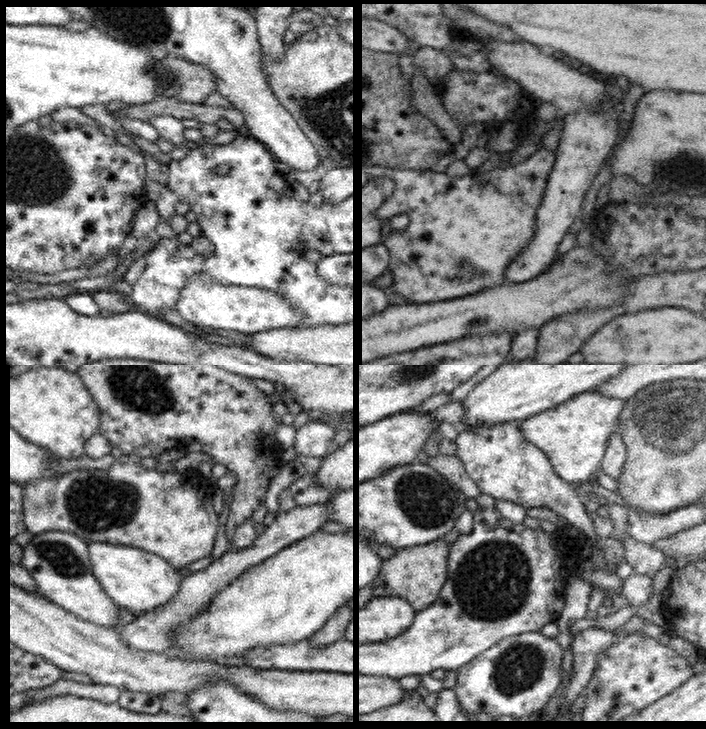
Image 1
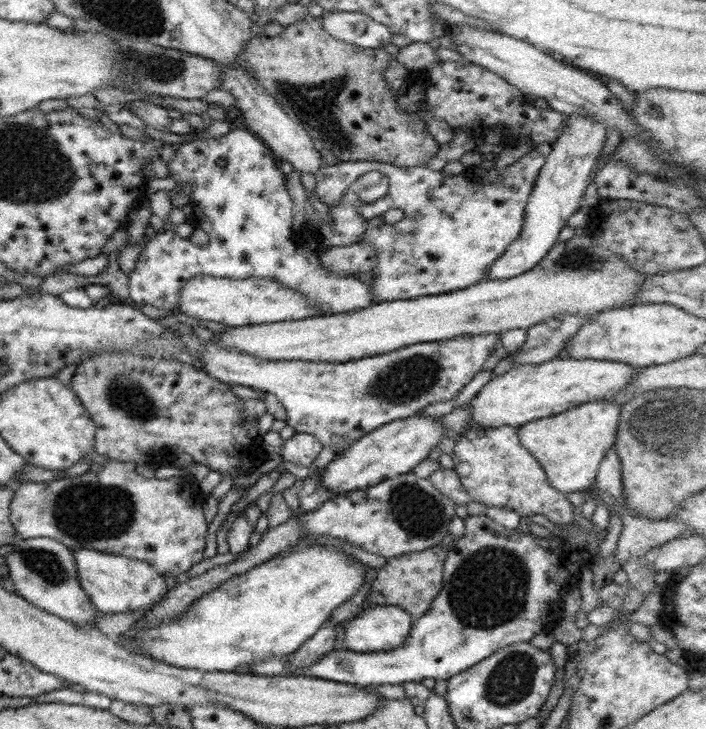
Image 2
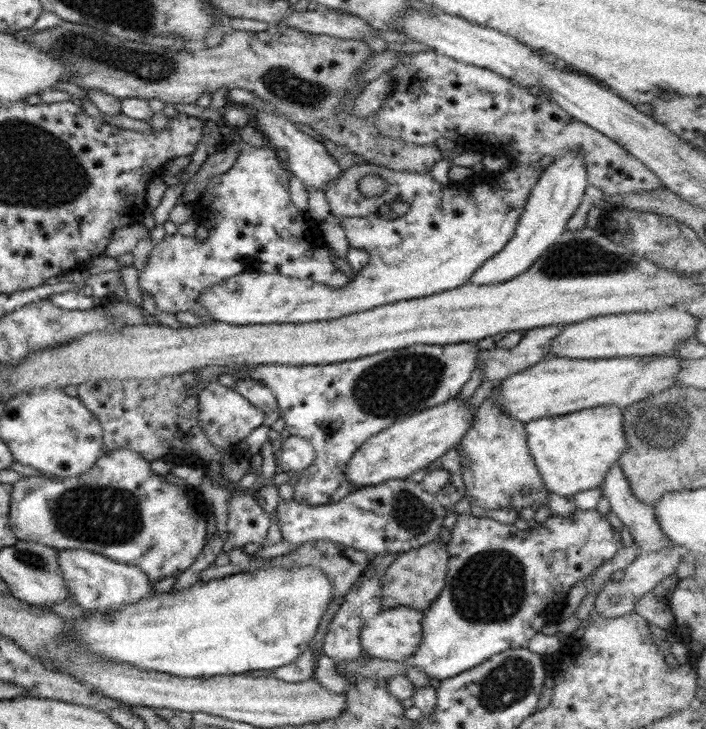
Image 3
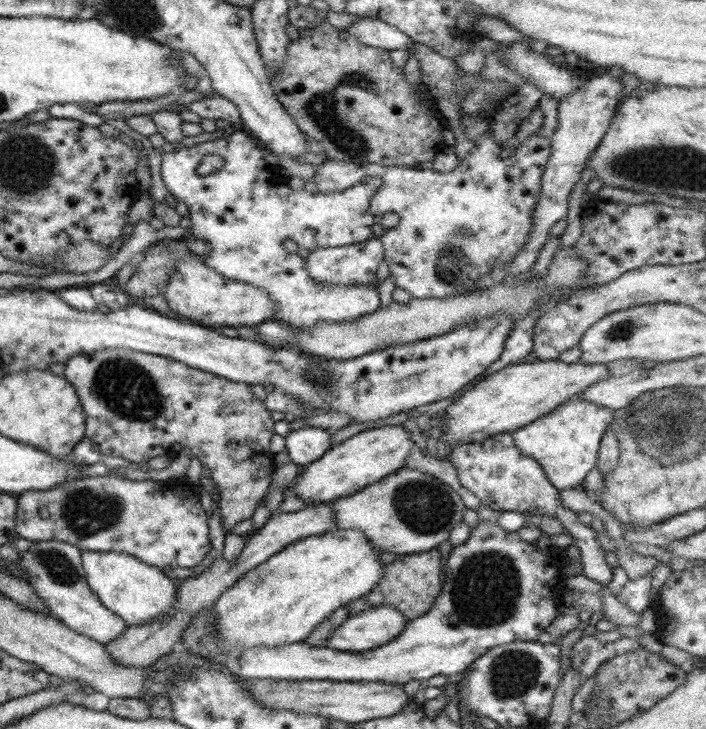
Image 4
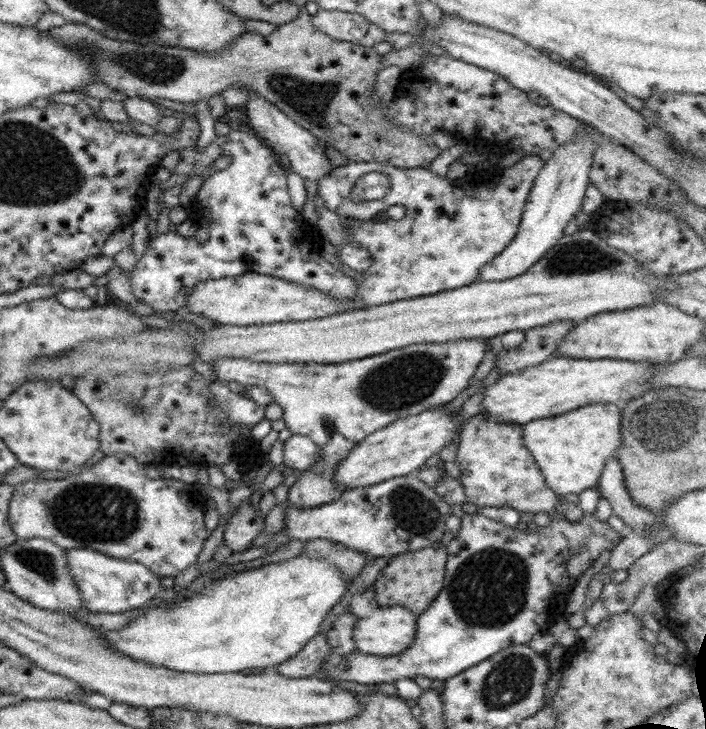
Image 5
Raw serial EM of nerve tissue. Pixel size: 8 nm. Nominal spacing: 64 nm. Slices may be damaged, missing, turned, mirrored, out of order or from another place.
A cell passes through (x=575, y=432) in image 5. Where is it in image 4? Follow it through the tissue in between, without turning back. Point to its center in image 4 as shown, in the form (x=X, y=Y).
(x=565, y=442)

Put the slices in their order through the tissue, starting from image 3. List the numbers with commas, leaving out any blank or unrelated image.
3, 5, 2, 1, 4

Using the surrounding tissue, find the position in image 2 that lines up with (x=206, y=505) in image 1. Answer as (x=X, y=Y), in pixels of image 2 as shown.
(x=197, y=512)

